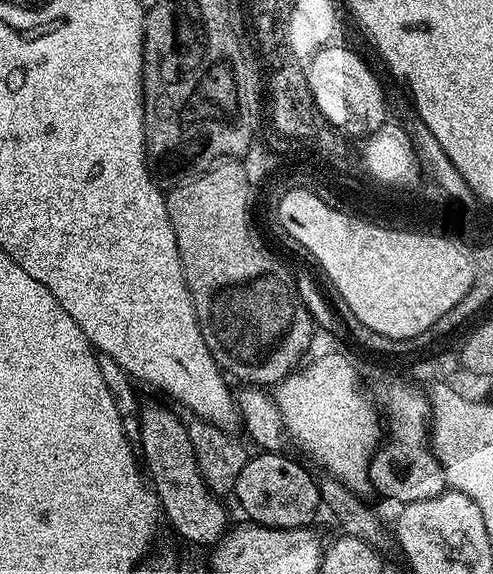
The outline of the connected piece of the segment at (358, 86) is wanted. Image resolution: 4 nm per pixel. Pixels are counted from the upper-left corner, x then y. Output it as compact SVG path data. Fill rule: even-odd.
M324 46L309 59L307 70L312 73L309 88L315 104L343 135L366 138L387 121L386 100L381 84L367 64L350 49Z

